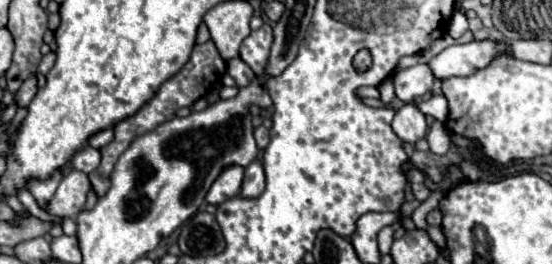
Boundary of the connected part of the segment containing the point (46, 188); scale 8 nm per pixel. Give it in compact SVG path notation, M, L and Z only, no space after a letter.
M57 171L51 179L47 179L47 181L29 181L29 191L31 191L31 195L35 197L35 201L37 201L37 205L41 207L41 209L47 209L47 205L49 205L49 201L51 201L51 197L53 197L53 193L55 193L55 189L57 189L57 183L61 181L61 177L63 177L63 171Z

